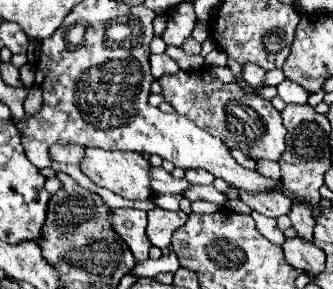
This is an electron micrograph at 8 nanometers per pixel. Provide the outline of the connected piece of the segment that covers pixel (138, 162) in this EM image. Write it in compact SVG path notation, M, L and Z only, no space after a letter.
M86 149L86 155L80 163L82 173L96 183L98 187L110 189L112 193L126 197L126 199L150 199L152 197L152 187L150 187L150 161L144 159L136 151L104 151L104 149Z

